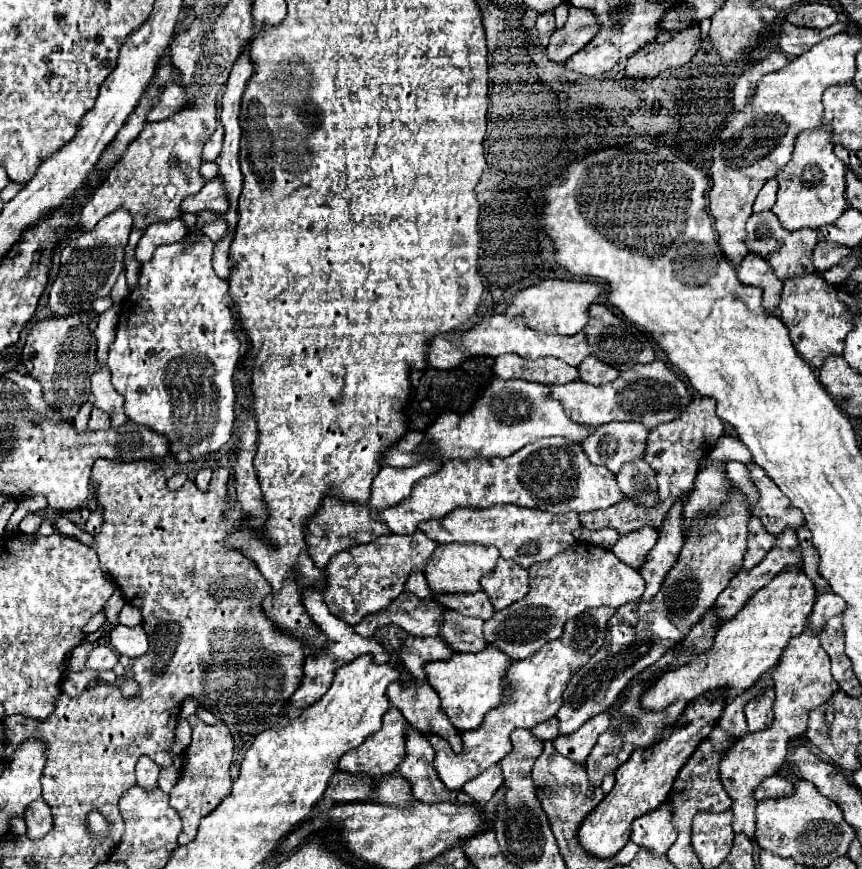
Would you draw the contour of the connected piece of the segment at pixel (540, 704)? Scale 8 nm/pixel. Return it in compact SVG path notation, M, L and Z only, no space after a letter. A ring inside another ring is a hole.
M609 607L589 609L581 613L581 617L577 617L575 621L567 621L565 631L559 639L549 641L535 655L515 661L507 671L507 681L513 685L513 693L505 697L503 707L497 707L485 715L485 721L479 729L463 731L461 755L455 755L441 737L429 737L429 743L435 749L435 769L447 789L461 789L469 779L481 775L485 769L501 761L511 751L509 735L515 729L533 729L559 711L559 707L563 705L563 691L571 675L577 673L577 669L581 669L591 659L591 655L597 653L597 649L601 649L607 633L607 619L613 617L613 613L615 611Z

